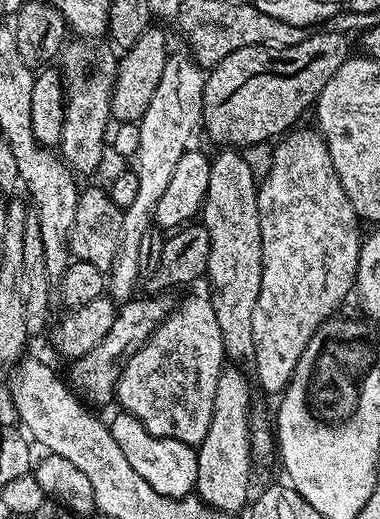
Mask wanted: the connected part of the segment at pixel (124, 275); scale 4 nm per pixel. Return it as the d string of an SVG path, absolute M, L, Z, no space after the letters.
M169 54L166 69L162 69L162 81L154 89L154 97L146 113L138 124L140 136L138 149L134 156L134 170L138 177L138 193L134 196L134 205L130 205L122 214L122 233L120 244L112 266L106 272L107 298L117 304L127 303L133 298L136 282L142 279L138 267L138 249L141 248L142 235L148 231L156 214L156 202L166 193L170 177L174 177L174 168L182 161L185 151L189 150L192 134L202 127L204 117L204 81L205 72L199 63L187 54Z

